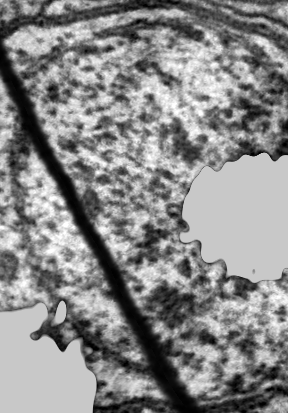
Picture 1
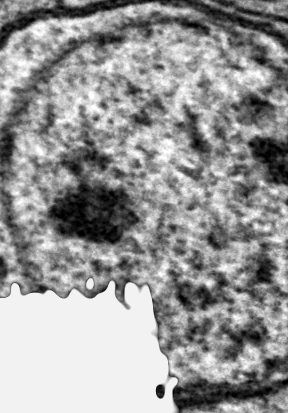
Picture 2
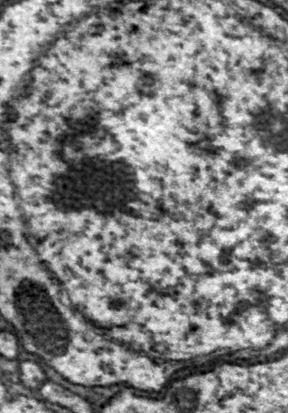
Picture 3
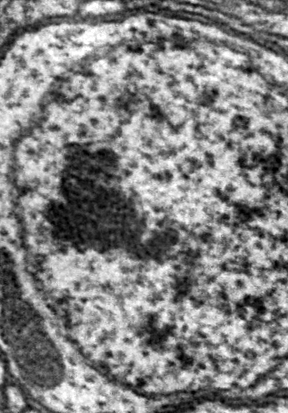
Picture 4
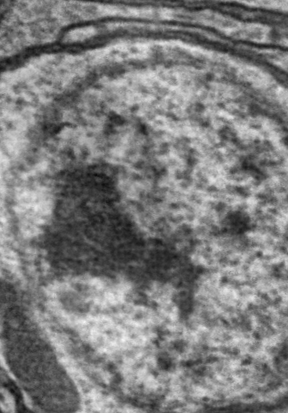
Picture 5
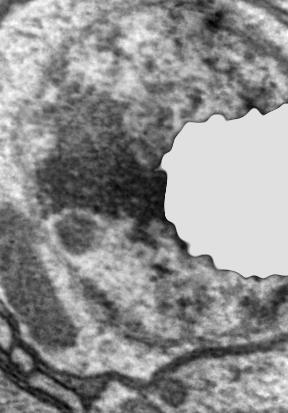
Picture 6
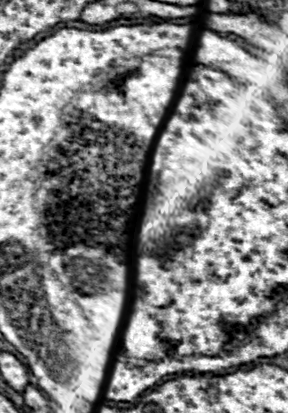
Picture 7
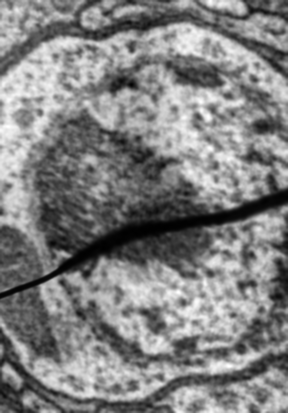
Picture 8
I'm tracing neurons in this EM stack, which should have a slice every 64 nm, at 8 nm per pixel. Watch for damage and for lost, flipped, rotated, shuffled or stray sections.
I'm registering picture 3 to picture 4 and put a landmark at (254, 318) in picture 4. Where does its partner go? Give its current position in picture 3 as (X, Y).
(261, 272)

